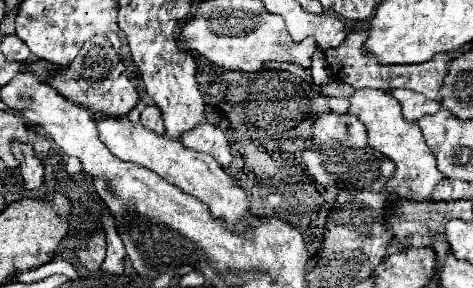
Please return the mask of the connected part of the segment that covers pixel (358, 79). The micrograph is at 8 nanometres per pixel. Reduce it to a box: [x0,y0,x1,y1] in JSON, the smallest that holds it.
[325,32,451,100]

